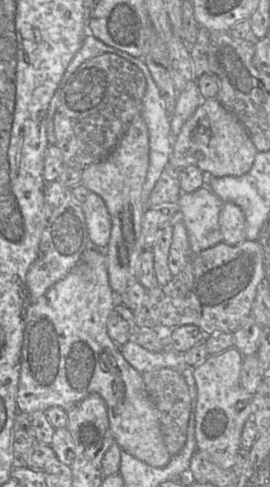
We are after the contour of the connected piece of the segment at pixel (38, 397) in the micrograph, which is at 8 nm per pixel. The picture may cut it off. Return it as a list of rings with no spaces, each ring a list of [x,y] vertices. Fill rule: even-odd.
[[[91,245],[83,251],[73,269],[27,309],[16,396],[17,409],[29,415],[52,406],[68,411],[88,396],[98,394],[105,401],[115,443],[123,451],[150,466],[165,467],[172,456],[164,443],[158,412],[146,391],[142,374],[126,361],[120,346],[108,335],[107,320],[116,302],[117,296],[109,285],[105,251]]]

